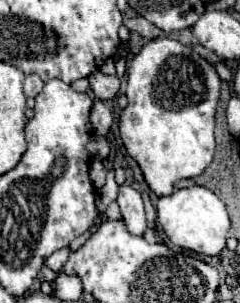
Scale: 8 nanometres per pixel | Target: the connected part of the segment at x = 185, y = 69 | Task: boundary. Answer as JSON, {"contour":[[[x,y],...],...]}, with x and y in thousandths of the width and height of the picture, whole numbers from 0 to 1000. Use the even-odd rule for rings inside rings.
{"contour":[[[671,122],[621,135],[529,228],[529,353],[496,380],[496,439],[654,650],[713,644],[729,604],[846,571],[896,498],[896,353],[921,261],[896,221],[788,149]]]}

